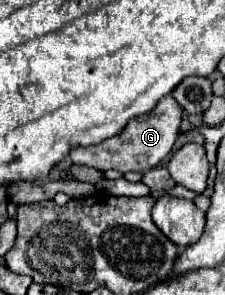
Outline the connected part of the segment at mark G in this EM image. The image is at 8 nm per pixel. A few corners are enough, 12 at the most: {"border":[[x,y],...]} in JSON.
{"border":[[164,96],[124,132],[70,152],[74,164],[146,172],[170,154],[180,104]]}

